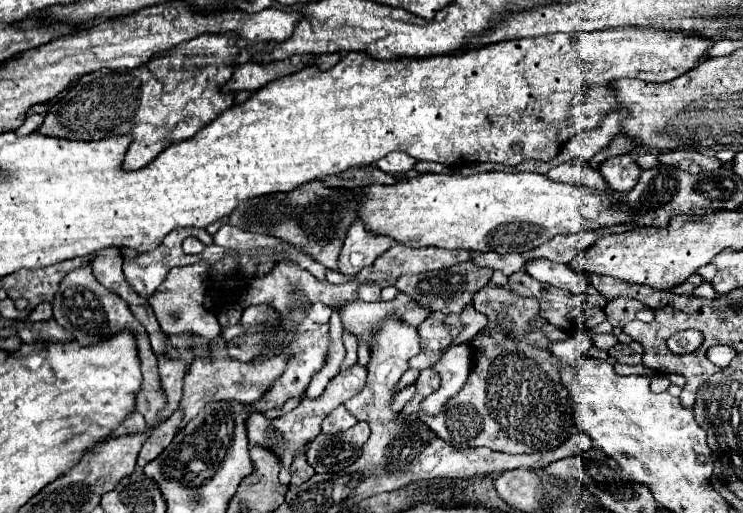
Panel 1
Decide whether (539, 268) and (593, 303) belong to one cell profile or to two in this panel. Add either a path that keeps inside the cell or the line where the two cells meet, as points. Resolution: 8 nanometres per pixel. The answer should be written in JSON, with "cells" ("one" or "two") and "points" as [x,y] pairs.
{"cells":"two","points":[[524,270],[532,278],[537,279],[537,281],[542,281],[571,293],[588,294],[588,292],[593,291]]}

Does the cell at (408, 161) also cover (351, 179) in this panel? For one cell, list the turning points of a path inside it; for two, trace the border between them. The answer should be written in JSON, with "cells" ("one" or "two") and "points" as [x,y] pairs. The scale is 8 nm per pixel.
{"cells":"two","points":[[376,164],[376,166],[379,167],[381,171],[397,176]]}

